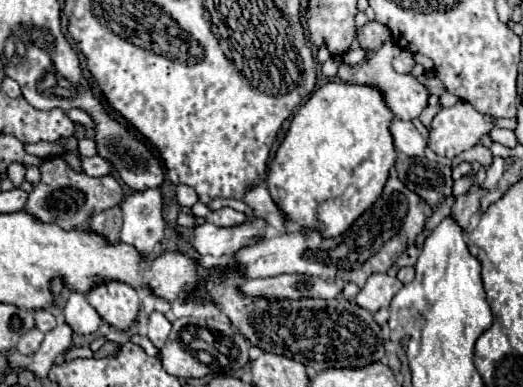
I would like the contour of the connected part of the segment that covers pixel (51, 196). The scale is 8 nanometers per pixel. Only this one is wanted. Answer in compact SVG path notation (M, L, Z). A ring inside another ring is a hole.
M59 156L47 158L39 170L41 170L41 180L35 186L35 190L29 194L25 210L37 216L41 222L55 222L65 230L85 226L93 214L119 206L123 200L123 190L113 176L105 176L105 178L87 176L85 172L73 170Z

